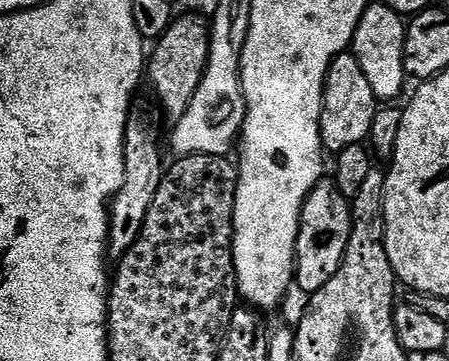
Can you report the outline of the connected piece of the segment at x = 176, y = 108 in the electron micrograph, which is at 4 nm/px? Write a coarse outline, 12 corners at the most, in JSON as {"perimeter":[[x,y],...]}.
{"perimeter":[[176,16],[145,73],[171,117],[191,109],[211,54],[199,17]]}

